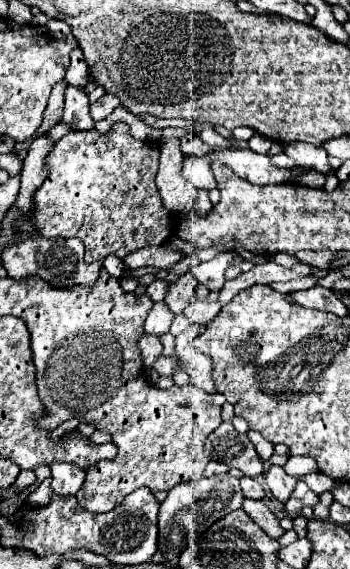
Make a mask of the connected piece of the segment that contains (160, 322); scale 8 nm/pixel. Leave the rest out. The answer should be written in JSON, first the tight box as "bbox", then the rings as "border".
{"bbox":[145,301,173,335],"border":[[[161,301],[161,303],[155,303],[153,309],[149,311],[147,319],[145,319],[145,331],[147,331],[147,333],[153,333],[153,335],[167,333],[171,321],[173,321],[171,309],[169,309],[163,301]]]}

